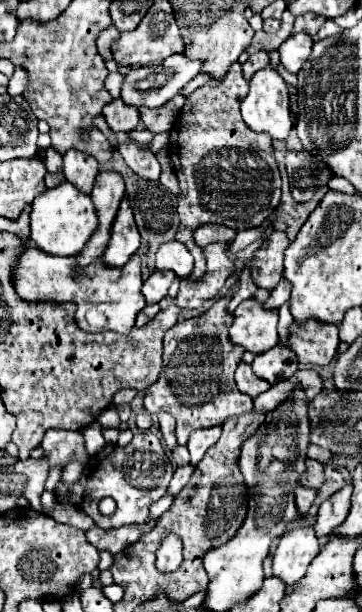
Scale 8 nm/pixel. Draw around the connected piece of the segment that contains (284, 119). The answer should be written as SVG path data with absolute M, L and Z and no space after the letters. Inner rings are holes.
M266 67L252 77L250 93L242 101L242 119L256 133L268 133L272 139L280 139L280 141L288 139L288 133L292 129L292 119L290 119L288 97L286 97L286 81L276 69Z

